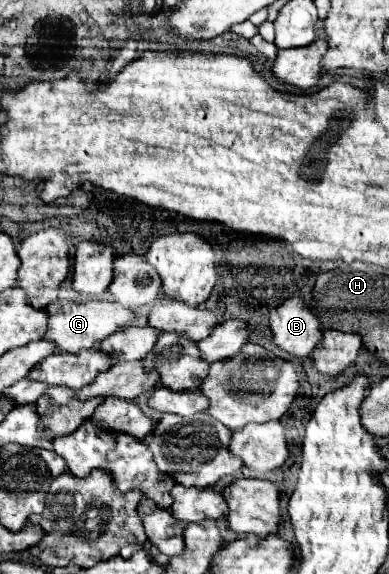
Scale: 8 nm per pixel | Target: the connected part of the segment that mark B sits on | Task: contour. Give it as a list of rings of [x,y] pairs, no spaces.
[[[292,294],[270,310],[270,328],[278,348],[302,360],[322,338],[320,320],[300,294]]]

